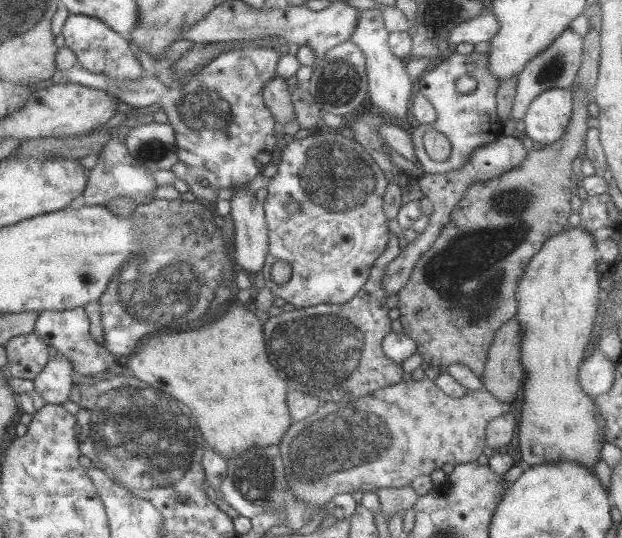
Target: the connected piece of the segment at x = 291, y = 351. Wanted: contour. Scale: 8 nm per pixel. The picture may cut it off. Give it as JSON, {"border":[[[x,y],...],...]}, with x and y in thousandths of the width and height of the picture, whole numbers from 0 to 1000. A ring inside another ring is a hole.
{"border":[[[624,431],[621,463],[595,498],[592,520],[555,565],[511,565],[428,589],[423,621],[436,680],[473,725],[498,732],[516,749],[579,740],[645,708],[645,677],[617,662],[613,632],[627,617],[622,552],[614,535],[617,498],[643,470],[640,439]]]}

